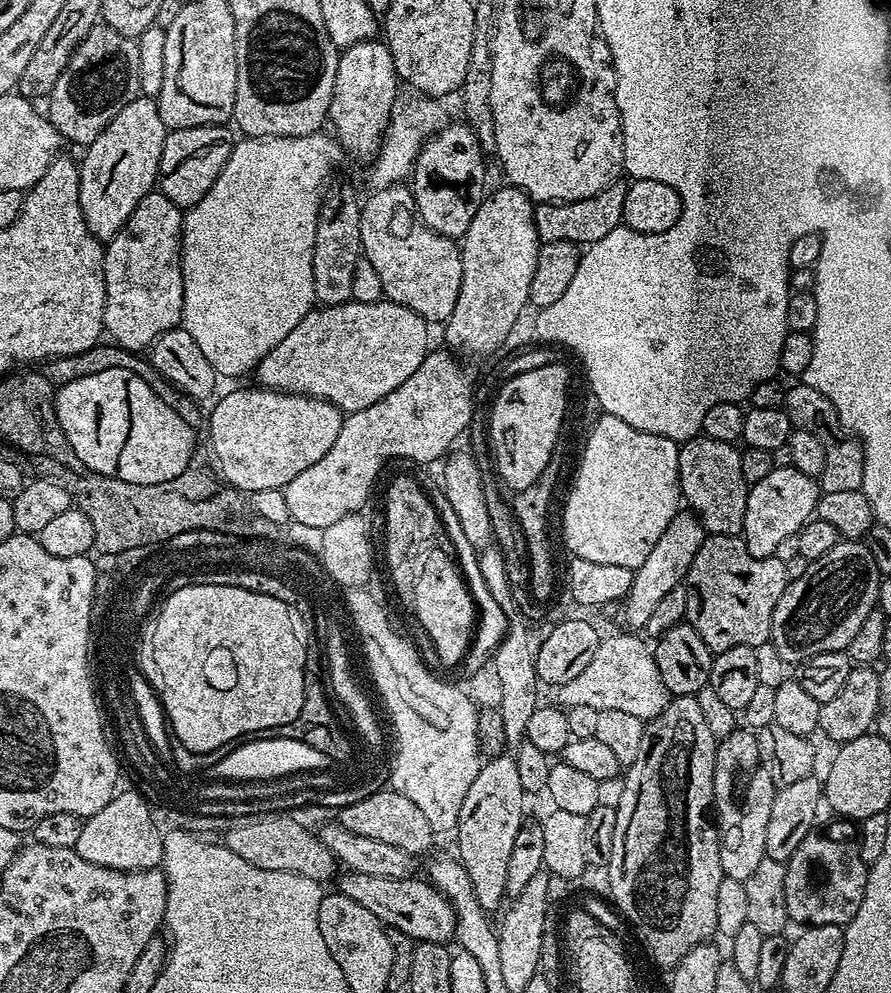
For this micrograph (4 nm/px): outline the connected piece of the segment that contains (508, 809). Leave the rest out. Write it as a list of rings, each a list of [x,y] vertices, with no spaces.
[[[505,754],[491,757],[487,762],[481,763],[478,778],[470,782],[470,790],[466,790],[466,798],[462,798],[462,806],[458,810],[458,822],[454,829],[456,848],[460,851],[458,859],[466,874],[470,874],[474,894],[488,914],[494,913],[500,903],[505,903],[510,849],[514,847],[514,838],[526,819],[524,800],[526,794],[518,778],[515,755]]]

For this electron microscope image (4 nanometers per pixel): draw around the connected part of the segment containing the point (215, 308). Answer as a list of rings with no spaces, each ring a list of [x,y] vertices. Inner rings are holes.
[[[318,131],[309,136],[250,136],[240,138],[232,145],[232,153],[222,166],[222,174],[210,186],[206,198],[198,202],[193,208],[184,212],[184,233],[180,236],[180,265],[182,266],[182,282],[184,283],[184,314],[182,327],[198,342],[202,354],[206,354],[210,366],[221,376],[244,376],[253,371],[257,364],[302,322],[305,311],[313,307],[316,295],[314,294],[314,278],[312,277],[312,251],[314,250],[314,230],[320,213],[320,198],[322,189],[329,179],[328,168],[336,164],[336,159],[342,156],[342,148],[331,135],[324,136]]]

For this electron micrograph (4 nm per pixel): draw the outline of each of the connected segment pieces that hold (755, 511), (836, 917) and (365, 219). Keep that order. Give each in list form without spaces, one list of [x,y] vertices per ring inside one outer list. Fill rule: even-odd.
[[[773,467],[772,472],[762,478],[762,482],[753,484],[748,489],[742,539],[746,550],[750,550],[754,558],[776,555],[778,545],[784,539],[795,536],[802,525],[813,519],[816,511],[816,503],[821,495],[819,483],[797,468],[783,467]]]
[[[807,836],[794,850],[794,854],[786,861],[786,908],[788,919],[799,926],[830,926],[838,924],[846,926],[858,914],[858,906],[862,906],[862,898],[866,894],[869,865],[862,862],[859,851],[832,836]]]
[[[407,183],[380,186],[375,191],[360,209],[363,259],[374,266],[387,299],[414,310],[426,322],[448,320],[462,286],[461,245],[453,237],[438,234],[420,223]]]

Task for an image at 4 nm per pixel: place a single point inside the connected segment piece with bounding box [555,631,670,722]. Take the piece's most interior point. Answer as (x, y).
(623, 675)

